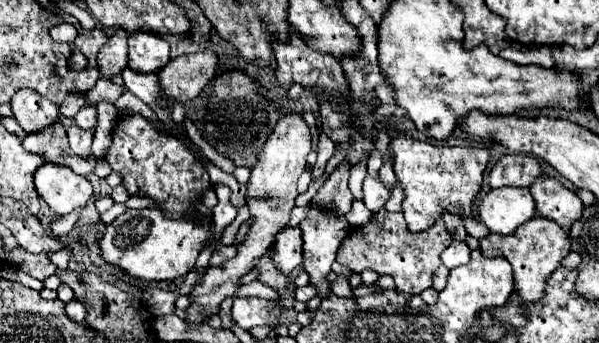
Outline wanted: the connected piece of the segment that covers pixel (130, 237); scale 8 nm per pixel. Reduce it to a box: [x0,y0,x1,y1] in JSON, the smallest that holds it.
[99,209,213,281]

